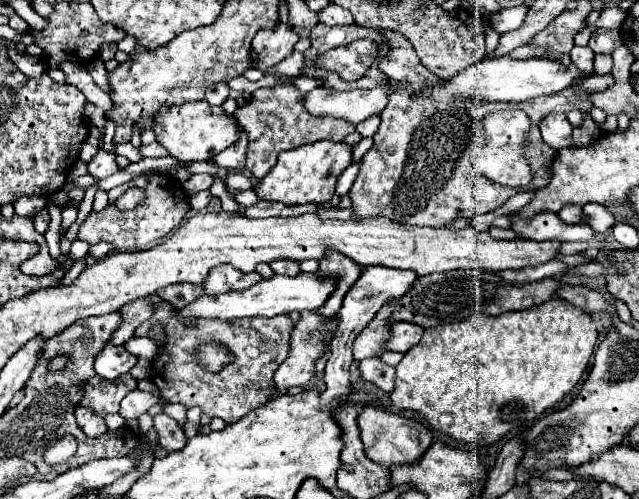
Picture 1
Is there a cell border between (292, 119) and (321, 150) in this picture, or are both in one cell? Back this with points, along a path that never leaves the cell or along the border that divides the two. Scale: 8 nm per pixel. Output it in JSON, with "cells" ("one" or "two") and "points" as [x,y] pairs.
{"cells":"two","points":[[277,161],[278,155],[281,152],[285,152],[285,150],[297,149],[302,145],[312,144],[322,139],[329,139],[335,142],[344,140]]}

